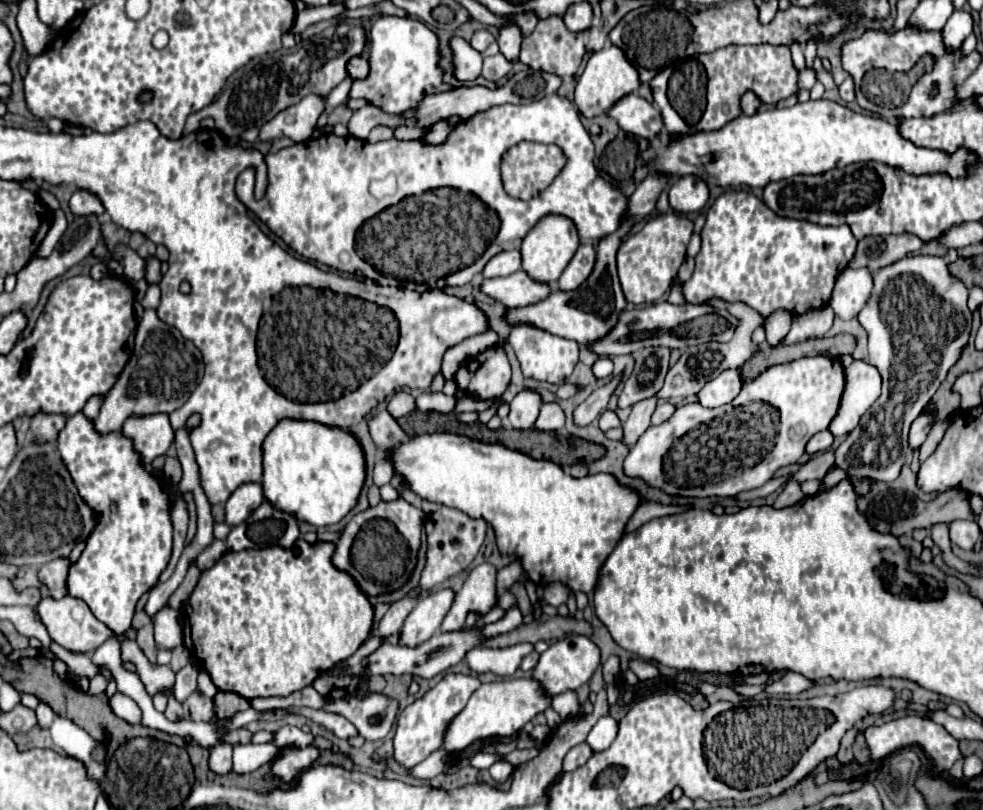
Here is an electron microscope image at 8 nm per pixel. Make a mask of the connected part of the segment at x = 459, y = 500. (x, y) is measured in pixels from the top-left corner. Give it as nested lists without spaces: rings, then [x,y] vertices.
[[[450,432],[416,436],[386,456],[394,462],[396,474],[402,474],[412,492],[416,492],[420,498],[456,508],[472,518],[486,520],[494,528],[500,554],[510,554],[514,558],[520,556],[526,576],[542,588],[550,582],[560,582],[574,592],[592,592],[600,566],[622,538],[632,514],[642,504],[638,490],[622,486],[612,474],[600,472],[574,478],[552,460],[534,460],[532,456],[510,450],[502,444],[484,444],[480,440]]]

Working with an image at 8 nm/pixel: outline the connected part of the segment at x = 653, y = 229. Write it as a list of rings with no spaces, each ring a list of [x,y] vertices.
[[[668,212],[648,220],[640,232],[622,240],[618,248],[618,276],[628,302],[640,306],[652,304],[664,296],[664,292],[676,282],[678,268],[686,258],[686,244],[690,242],[690,236],[692,222],[686,216]]]

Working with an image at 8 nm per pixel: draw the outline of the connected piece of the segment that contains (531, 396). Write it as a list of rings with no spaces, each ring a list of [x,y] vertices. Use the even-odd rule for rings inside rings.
[[[522,390],[510,402],[508,420],[518,430],[528,430],[534,426],[538,418],[538,410],[542,406],[542,396],[534,390]]]

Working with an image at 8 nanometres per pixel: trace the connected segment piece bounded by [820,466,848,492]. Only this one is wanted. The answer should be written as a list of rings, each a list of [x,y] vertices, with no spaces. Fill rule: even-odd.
[[[832,466],[832,468],[826,472],[826,476],[820,480],[820,492],[834,488],[840,480],[846,480],[846,478],[848,478],[848,472],[844,472],[842,468]]]

